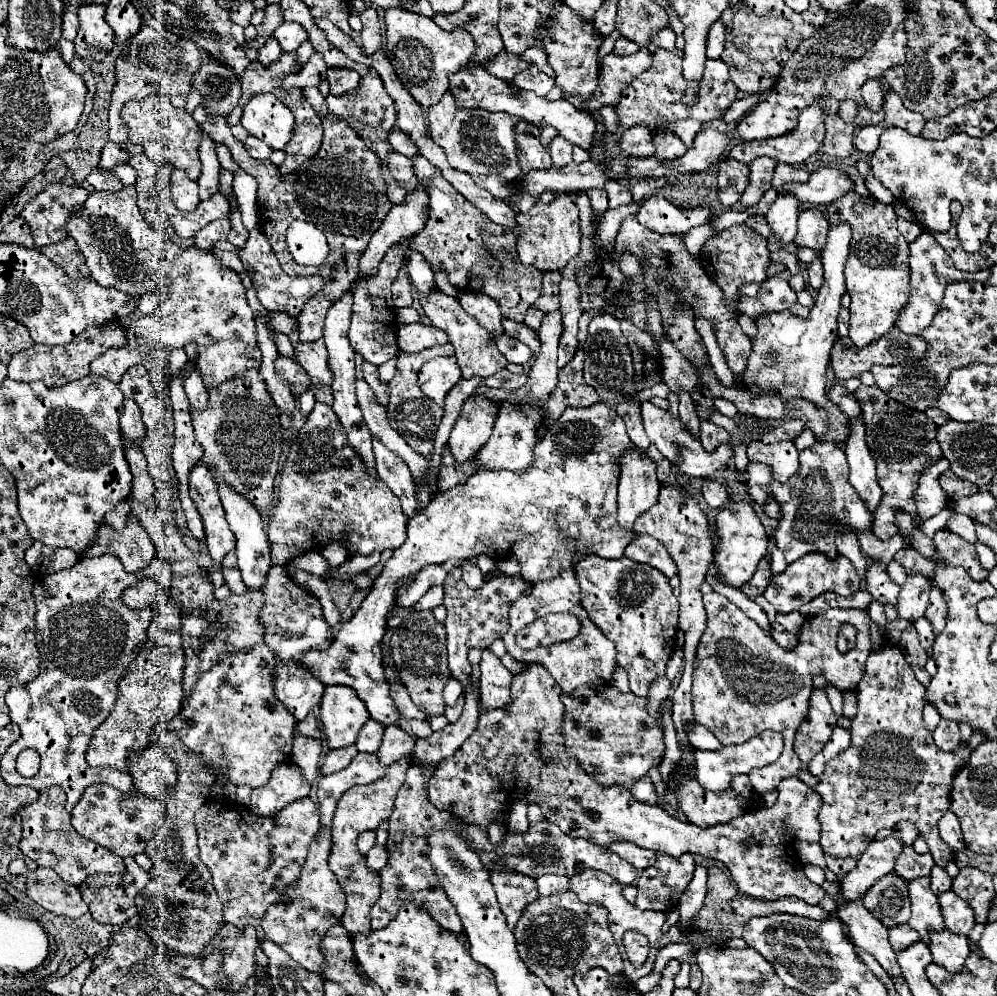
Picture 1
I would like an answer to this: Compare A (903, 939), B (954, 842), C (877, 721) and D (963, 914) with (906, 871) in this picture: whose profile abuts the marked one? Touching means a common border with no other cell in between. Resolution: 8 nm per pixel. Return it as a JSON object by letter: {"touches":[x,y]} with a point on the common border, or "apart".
{"A":"apart","B":"apart","C":{"touches":[932,858]},"D":"apart"}

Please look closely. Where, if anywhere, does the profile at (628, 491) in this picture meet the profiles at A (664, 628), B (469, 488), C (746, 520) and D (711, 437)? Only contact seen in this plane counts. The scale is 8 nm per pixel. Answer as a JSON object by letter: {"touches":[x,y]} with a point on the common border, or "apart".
{"A":"apart","B":{"touches":[616,494]},"C":"apart","D":"apart"}

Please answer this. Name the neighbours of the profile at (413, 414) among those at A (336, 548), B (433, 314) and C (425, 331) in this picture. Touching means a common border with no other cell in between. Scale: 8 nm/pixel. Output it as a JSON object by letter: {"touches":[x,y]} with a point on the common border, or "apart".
{"A":"apart","B":{"touches":[452,348]},"C":{"touches":[423,349]}}

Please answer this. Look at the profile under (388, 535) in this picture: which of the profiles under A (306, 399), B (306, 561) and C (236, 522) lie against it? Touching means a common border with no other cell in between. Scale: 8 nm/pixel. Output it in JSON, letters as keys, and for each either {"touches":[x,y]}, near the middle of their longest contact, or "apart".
{"A":{"touches":[312,409]},"B":{"touches":[300,555]},"C":{"touches":[269,545]}}

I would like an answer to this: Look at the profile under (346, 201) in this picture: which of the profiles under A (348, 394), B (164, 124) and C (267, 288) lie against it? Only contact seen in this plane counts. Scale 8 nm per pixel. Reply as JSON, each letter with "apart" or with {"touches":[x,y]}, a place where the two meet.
{"A":{"touches":[328,309]},"B":{"touches":[195,120]},"C":{"touches":[289,274]}}

